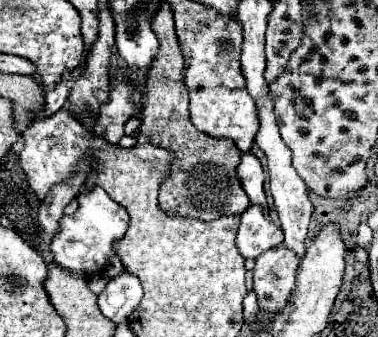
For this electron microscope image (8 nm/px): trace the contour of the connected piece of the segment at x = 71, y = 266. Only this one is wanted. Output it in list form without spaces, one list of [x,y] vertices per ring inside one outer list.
[[[100,186],[88,188],[76,198],[80,206],[72,216],[62,216],[60,230],[52,238],[50,250],[58,268],[88,278],[116,254],[114,244],[122,240],[124,232],[128,230],[128,212],[124,210],[124,206],[114,202]]]

